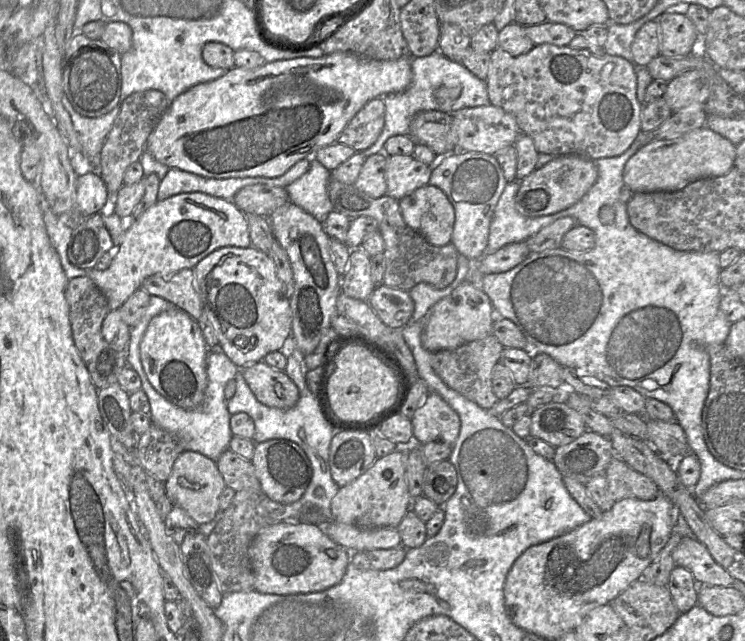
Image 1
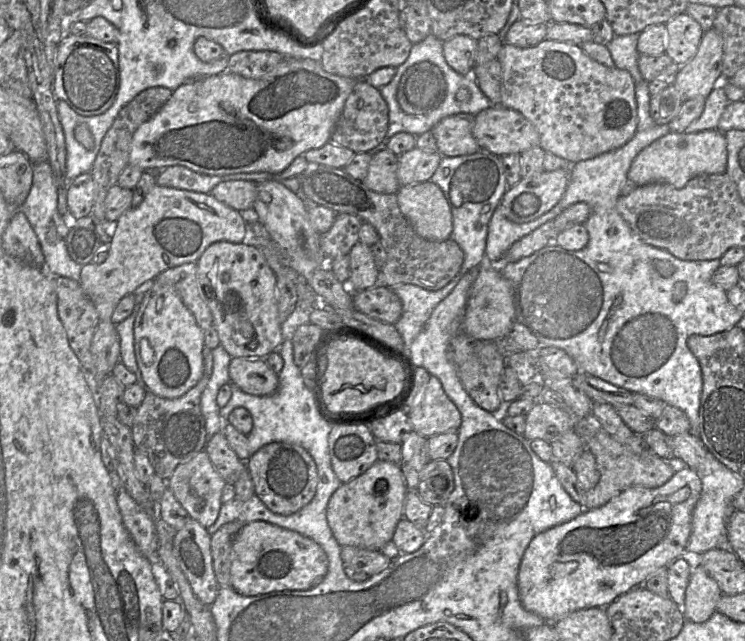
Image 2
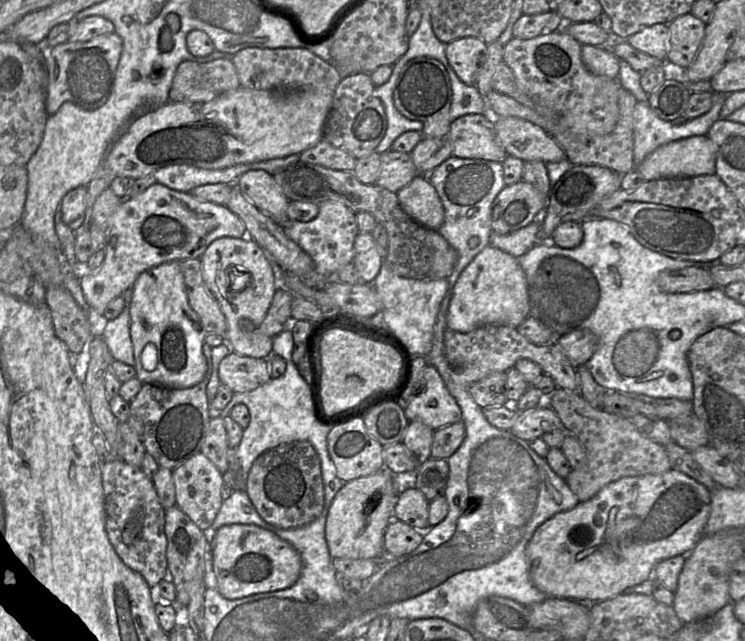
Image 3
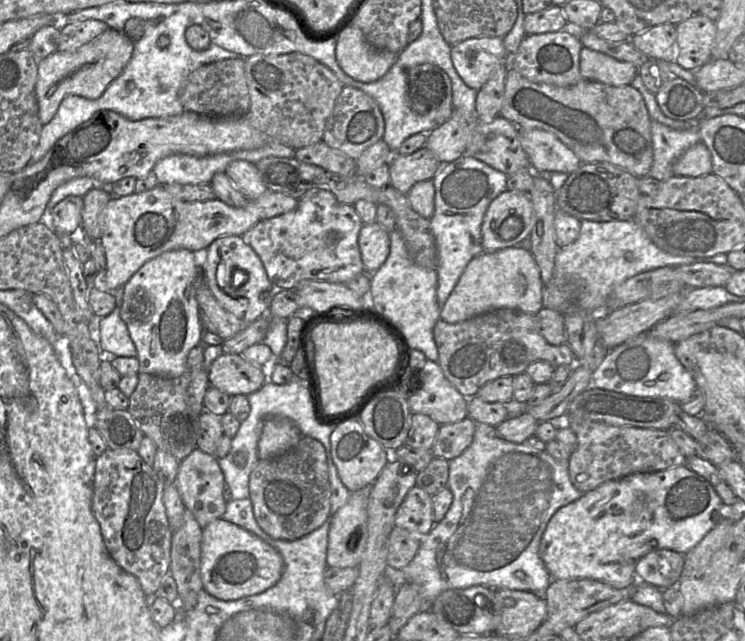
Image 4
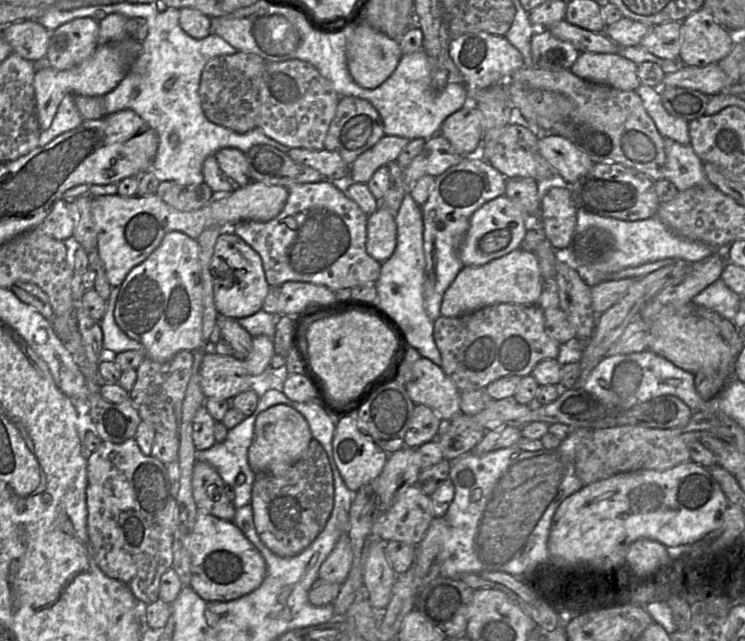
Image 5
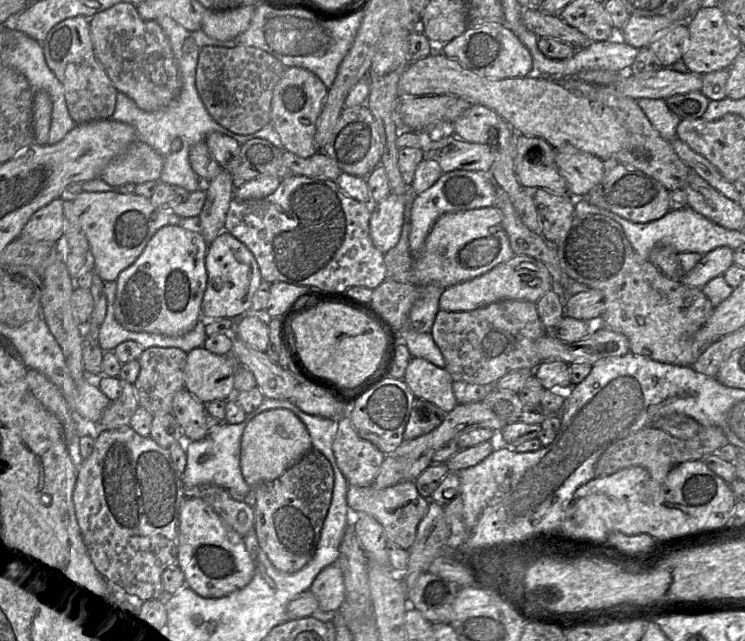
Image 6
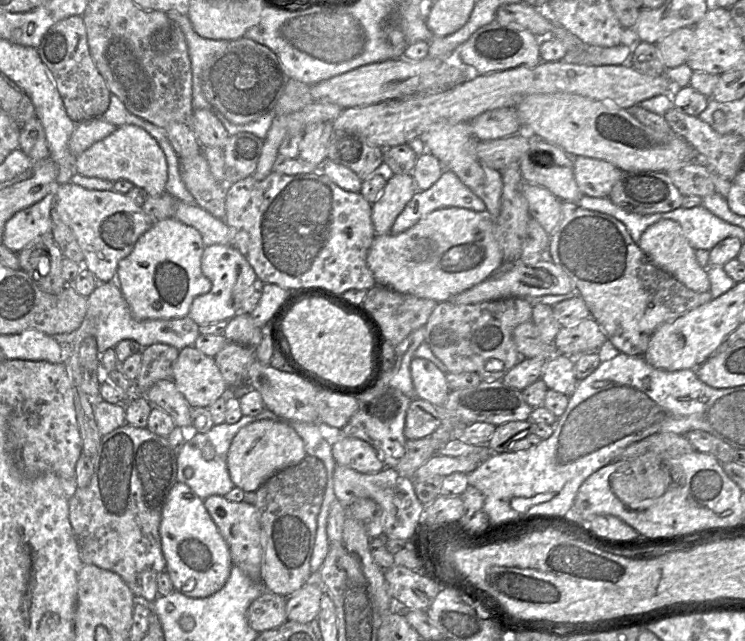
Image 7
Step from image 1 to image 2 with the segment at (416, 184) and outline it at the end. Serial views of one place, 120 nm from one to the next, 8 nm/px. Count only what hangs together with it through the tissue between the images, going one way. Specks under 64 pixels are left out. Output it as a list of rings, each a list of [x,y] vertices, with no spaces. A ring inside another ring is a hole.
[[[417,147],[399,155],[397,179],[400,185],[429,181],[442,157],[438,151],[428,152]]]

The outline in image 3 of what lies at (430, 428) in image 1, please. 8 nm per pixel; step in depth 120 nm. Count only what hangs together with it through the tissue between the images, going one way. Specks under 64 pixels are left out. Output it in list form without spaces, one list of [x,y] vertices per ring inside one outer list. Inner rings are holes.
[[[428,364],[423,369],[423,389],[412,397],[404,410],[407,419],[420,421],[434,431],[462,420],[462,412],[454,397],[448,391],[437,369]]]

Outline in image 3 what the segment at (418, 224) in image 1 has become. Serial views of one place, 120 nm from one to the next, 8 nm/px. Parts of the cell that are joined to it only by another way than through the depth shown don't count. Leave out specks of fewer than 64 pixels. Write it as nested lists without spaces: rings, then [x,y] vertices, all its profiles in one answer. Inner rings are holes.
[[[418,175],[397,192],[402,209],[419,224],[438,230],[444,222],[440,197],[427,176]]]

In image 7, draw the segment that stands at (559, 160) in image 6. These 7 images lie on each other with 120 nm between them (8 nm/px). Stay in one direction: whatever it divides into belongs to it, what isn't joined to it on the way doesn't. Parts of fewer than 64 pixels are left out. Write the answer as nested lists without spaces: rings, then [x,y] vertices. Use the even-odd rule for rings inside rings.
[[[573,157],[574,178],[582,195],[608,197],[621,170],[611,163],[588,157]]]

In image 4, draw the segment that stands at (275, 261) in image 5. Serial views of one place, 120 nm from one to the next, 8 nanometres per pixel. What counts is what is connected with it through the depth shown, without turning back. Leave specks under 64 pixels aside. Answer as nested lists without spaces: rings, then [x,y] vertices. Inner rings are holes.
[[[316,187],[298,198],[294,210],[258,222],[242,238],[259,256],[276,289],[295,290],[303,280],[346,284],[363,273],[358,245],[363,224],[353,205],[339,202],[327,188]]]

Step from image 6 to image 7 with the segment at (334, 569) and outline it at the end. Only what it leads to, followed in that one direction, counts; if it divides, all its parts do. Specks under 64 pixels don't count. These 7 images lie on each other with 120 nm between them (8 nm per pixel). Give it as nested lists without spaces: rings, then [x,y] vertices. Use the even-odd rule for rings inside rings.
[[[310,581],[287,597],[287,621],[308,624],[316,619],[323,593],[324,588],[318,581]]]

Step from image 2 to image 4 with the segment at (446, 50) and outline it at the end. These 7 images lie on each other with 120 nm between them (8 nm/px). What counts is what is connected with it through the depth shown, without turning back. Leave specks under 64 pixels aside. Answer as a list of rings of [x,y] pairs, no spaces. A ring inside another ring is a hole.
[[[476,37],[451,45],[452,64],[463,82],[479,90],[491,78],[495,70],[510,58],[502,38]]]

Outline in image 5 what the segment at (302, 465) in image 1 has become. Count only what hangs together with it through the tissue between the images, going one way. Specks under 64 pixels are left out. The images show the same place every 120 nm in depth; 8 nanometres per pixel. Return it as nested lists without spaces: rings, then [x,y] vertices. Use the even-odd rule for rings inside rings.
[[[313,438],[299,460],[283,476],[257,474],[251,505],[254,526],[267,548],[281,557],[301,553],[322,532],[334,505],[334,478],[323,446]]]

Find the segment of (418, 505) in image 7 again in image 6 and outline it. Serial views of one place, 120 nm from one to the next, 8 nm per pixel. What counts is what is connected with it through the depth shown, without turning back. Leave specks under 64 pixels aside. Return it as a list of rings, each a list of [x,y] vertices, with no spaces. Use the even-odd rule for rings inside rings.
[[[403,480],[386,488],[349,485],[347,504],[353,514],[366,513],[373,516],[384,528],[388,542],[409,551],[412,547],[419,523],[428,511],[430,500],[420,495],[414,481]]]

